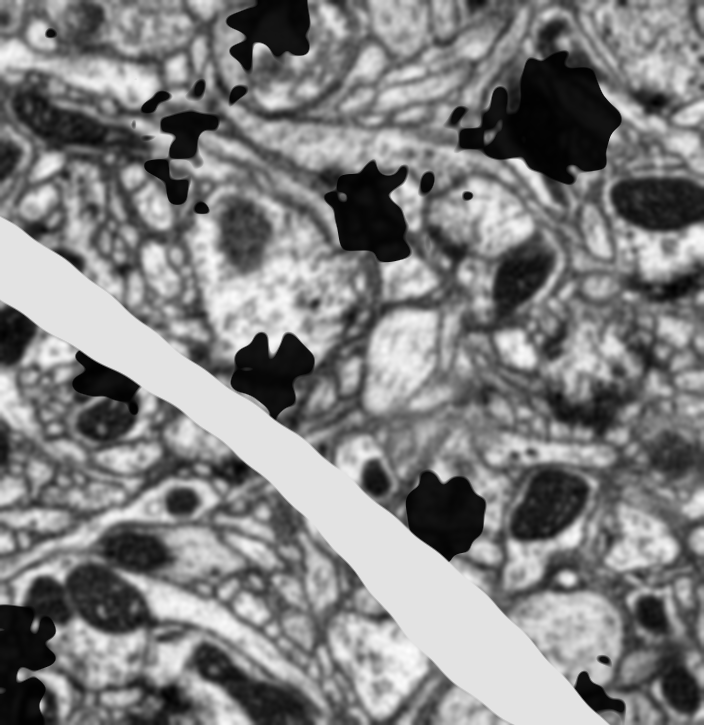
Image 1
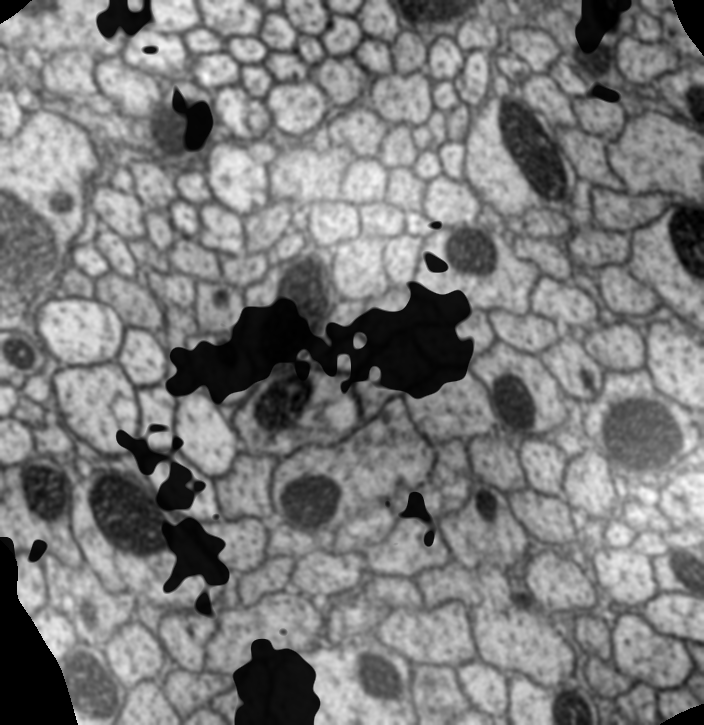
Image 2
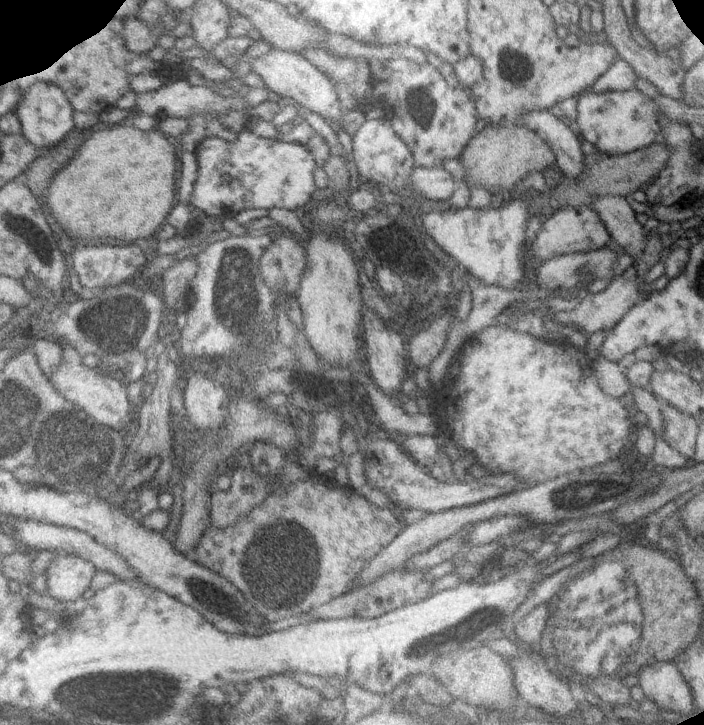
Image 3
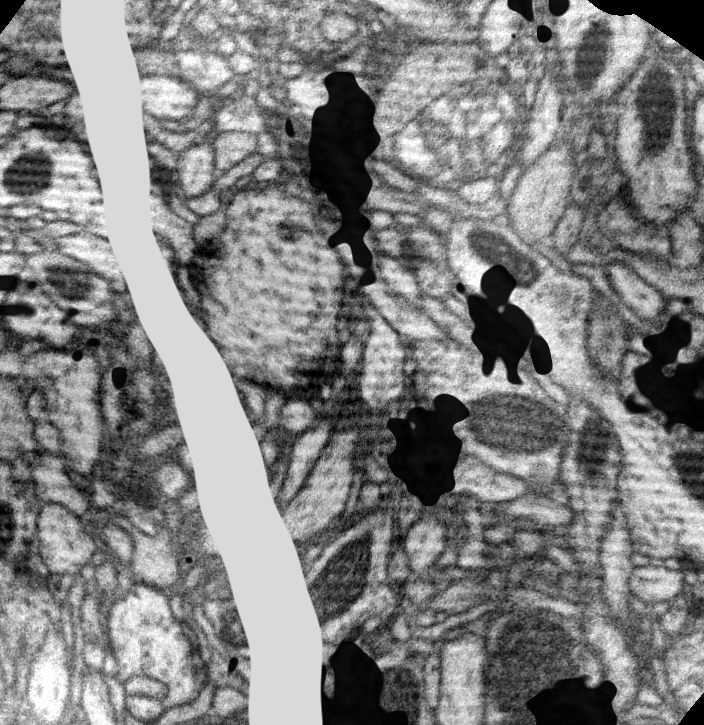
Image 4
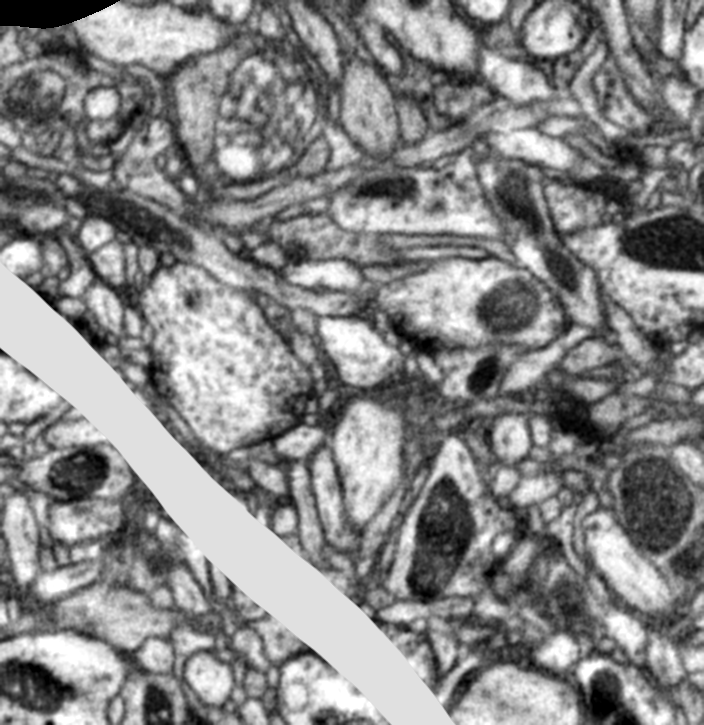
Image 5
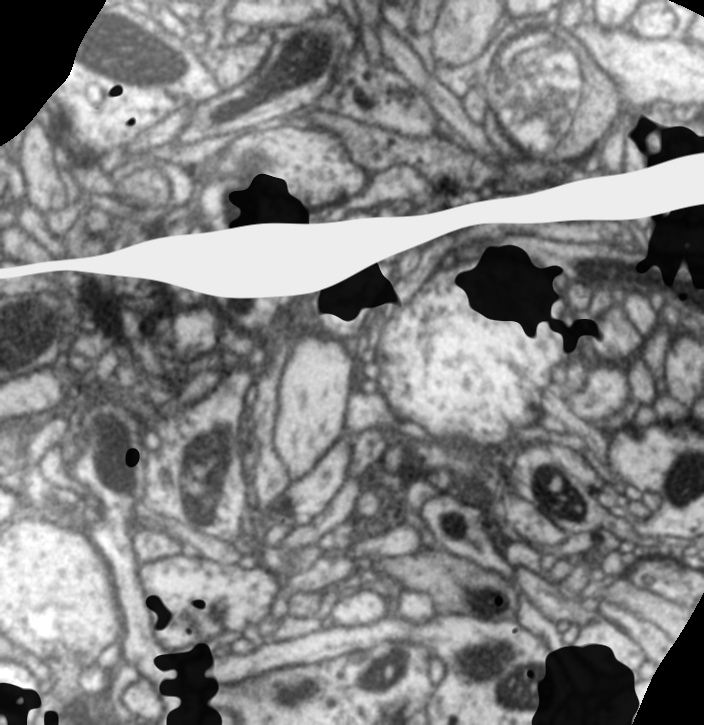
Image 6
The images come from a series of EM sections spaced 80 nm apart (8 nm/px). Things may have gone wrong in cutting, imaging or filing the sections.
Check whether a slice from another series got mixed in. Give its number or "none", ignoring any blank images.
2

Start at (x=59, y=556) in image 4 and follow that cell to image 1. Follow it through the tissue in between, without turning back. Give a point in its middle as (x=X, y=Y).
(x=252, y=608)

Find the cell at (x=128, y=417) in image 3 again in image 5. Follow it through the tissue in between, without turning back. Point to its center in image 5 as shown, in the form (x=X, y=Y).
(x=620, y=564)

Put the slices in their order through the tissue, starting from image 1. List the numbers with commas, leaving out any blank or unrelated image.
1, 6, 5, 4, 3

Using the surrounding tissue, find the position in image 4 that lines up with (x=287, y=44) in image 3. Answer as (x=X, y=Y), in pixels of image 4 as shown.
(x=21, y=689)

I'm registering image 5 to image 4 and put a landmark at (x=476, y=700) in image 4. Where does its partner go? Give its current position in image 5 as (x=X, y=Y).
(x=633, y=554)

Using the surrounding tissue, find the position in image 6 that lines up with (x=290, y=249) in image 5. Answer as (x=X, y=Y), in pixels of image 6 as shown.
(x=453, y=181)

